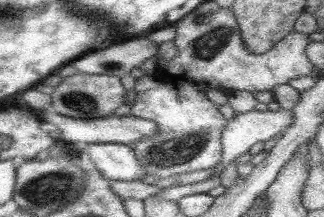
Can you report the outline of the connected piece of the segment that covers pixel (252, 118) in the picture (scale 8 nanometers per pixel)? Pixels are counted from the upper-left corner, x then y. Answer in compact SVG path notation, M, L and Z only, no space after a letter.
M279 107L277 110L266 110L257 111L251 110L245 113L233 114L231 119L226 119L225 127L220 135L220 155L219 163L215 163L212 174L208 178L218 177L222 169L230 162L236 163L235 159L242 156L255 144L259 142L267 141L271 139L273 135L277 133L282 133L288 125L293 121L293 115L289 109L281 109Z

